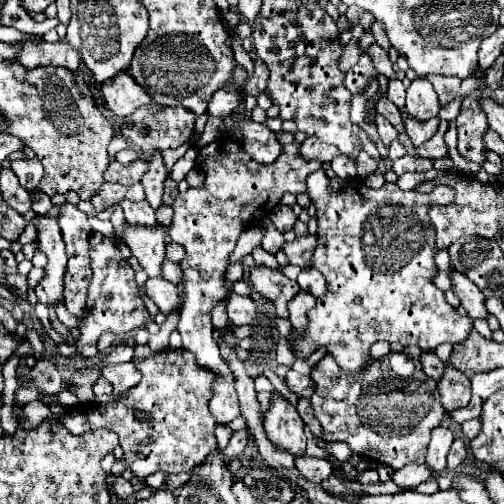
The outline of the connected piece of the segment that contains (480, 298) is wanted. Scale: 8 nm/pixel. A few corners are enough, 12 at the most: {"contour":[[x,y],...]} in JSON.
{"contour":[[462,273],[452,291],[472,321],[488,319],[486,297]]}

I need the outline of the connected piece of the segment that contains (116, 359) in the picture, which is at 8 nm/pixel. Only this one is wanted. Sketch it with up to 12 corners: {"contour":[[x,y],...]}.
{"contour":[[118,345],[104,359],[104,363],[130,362],[134,348]]}

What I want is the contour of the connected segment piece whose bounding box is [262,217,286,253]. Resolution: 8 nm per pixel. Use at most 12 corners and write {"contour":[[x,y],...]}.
{"contour":[[268,217],[262,223],[266,233],[262,249],[278,253],[286,243],[284,235],[270,223]]}

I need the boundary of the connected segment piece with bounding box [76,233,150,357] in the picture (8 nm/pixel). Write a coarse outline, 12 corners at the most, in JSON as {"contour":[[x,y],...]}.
{"contour":[[90,235],[94,277],[78,325],[84,357],[104,331],[150,321],[134,269],[110,237]]}

